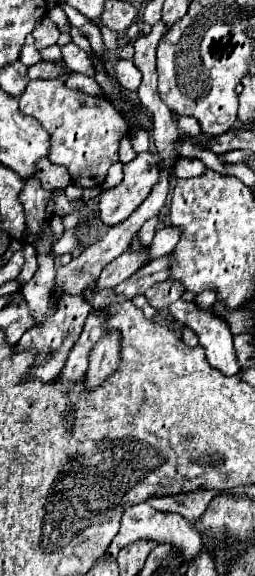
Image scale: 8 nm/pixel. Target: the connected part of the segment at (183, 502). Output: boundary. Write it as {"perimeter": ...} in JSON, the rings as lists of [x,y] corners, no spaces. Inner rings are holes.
{"perimeter":[[[199,490],[196,493],[180,496],[151,497],[148,499],[152,507],[158,511],[167,511],[182,515],[187,521],[198,521],[207,509],[210,501],[223,491]]]}

